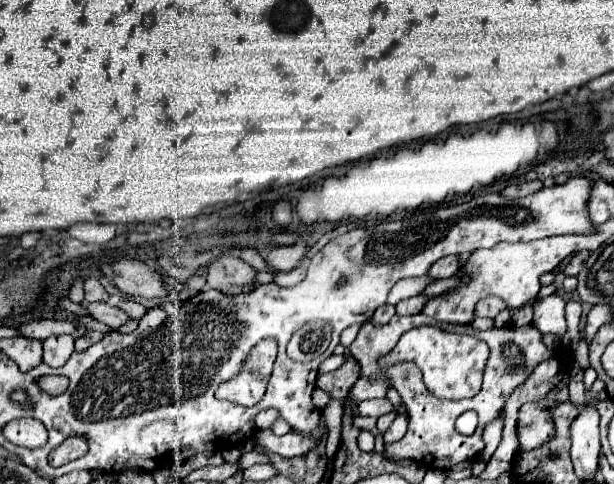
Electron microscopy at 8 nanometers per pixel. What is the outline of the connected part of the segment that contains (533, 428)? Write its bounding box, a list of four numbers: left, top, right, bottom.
[517,384,569,450]

